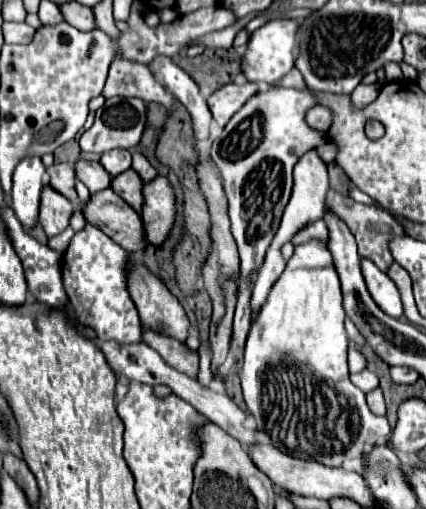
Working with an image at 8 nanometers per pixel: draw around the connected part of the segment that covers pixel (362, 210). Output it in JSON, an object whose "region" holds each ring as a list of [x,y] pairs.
{"region":[[[330,189],[330,193],[328,193],[326,205],[328,205],[330,209],[336,209],[336,213],[340,213],[340,217],[344,217],[346,225],[352,229],[352,233],[354,233],[354,237],[356,237],[358,253],[360,253],[362,257],[372,257],[372,261],[376,261],[378,269],[388,271],[388,267],[392,265],[388,243],[390,243],[394,237],[406,235],[402,223],[400,223],[396,217],[392,217],[388,211],[384,211],[384,209],[380,209],[380,207],[376,207],[376,205],[374,205],[374,207],[360,205],[360,203],[356,203],[356,201],[352,201],[352,199],[340,197],[340,193],[332,193],[332,189]]]}

